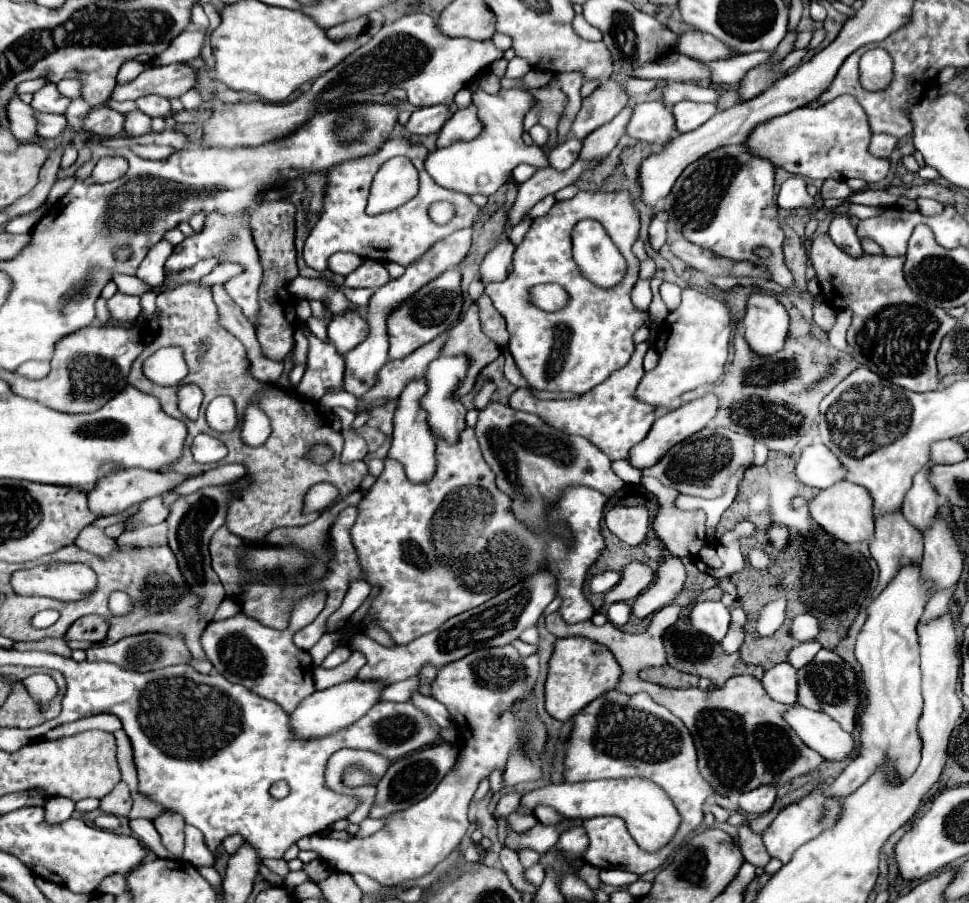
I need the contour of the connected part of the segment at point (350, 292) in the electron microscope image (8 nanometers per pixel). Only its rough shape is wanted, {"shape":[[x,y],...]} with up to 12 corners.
{"shape":[[339,289],[355,305],[367,305],[371,289]]}

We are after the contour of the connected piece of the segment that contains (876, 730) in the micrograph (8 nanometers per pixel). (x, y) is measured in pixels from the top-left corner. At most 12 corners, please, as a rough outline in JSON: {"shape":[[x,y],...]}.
{"shape":[[917,561],[869,603],[857,637],[861,751],[825,791],[921,759]]}

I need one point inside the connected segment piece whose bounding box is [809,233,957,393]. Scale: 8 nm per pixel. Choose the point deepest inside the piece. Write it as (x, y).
(895, 334)

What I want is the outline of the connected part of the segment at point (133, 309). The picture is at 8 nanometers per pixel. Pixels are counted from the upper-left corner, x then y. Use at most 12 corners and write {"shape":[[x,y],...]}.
{"shape":[[115,293],[107,301],[111,321],[133,323],[139,297]]}

